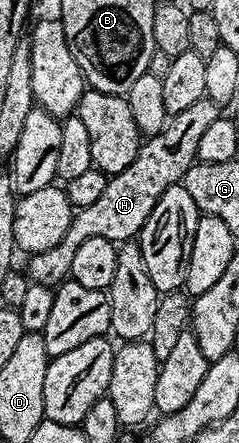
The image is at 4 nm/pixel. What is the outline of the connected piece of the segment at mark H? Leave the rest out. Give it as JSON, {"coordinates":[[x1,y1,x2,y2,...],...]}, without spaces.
{"coordinates":[[204,98,195,101,191,109,183,109,183,113,172,116,163,130,157,135,148,136,137,151,135,161,127,165,115,176,112,176,103,189,99,201,80,208,74,214,71,225,59,241,59,245,51,245,51,249,43,249,28,261,27,274,32,282,56,288,70,278,71,261,83,241,91,241,91,237,103,237,118,245,140,236,147,217,151,217,151,209,167,193,169,187,178,186,184,180,187,169,198,162,199,141,203,133,217,119,222,118,223,111,218,103]]}

